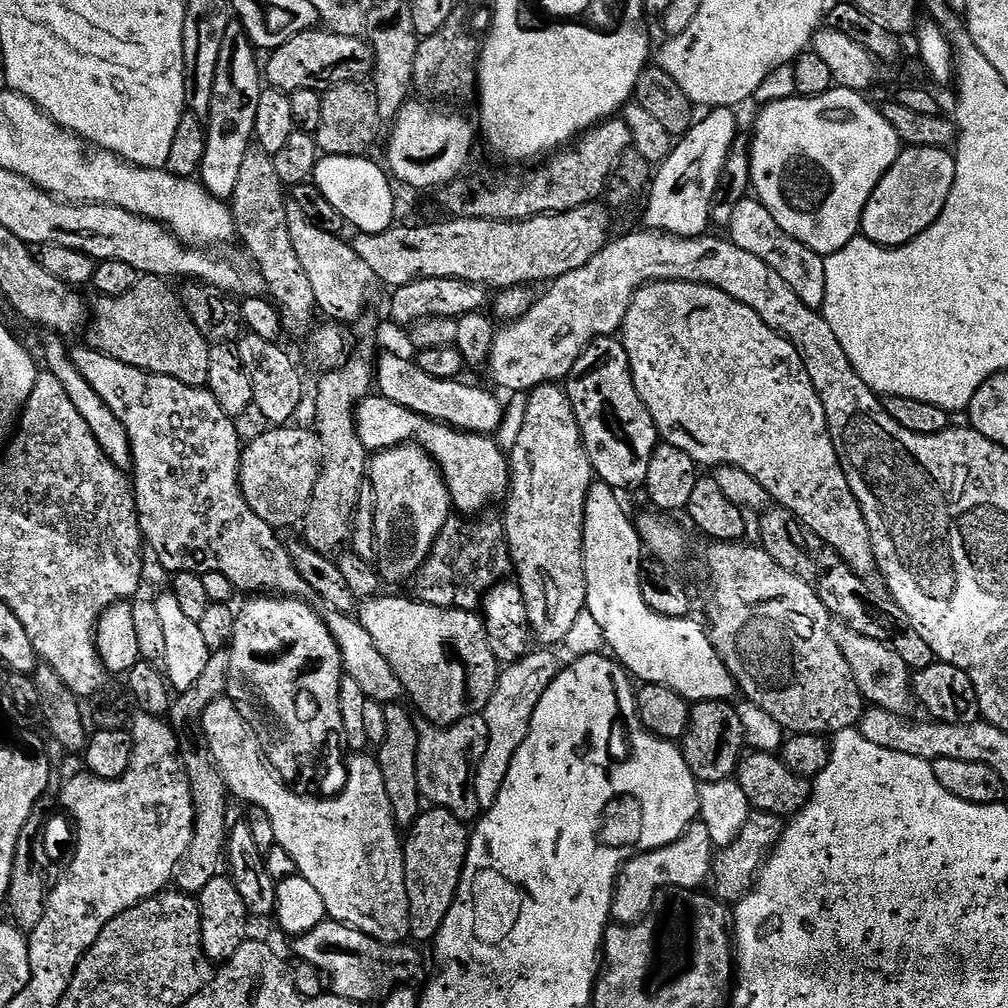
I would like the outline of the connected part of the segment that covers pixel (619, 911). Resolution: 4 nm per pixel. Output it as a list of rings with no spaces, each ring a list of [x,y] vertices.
[[[697,822],[686,831],[684,836],[670,846],[662,846],[658,850],[641,852],[633,860],[624,865],[616,878],[616,893],[612,896],[611,919],[617,924],[637,924],[653,911],[652,903],[656,900],[656,891],[664,890],[696,890],[700,884],[712,875],[712,857],[714,845],[710,838],[710,830],[702,822]]]

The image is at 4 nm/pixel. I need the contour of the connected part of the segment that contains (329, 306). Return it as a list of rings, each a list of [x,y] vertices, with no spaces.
[[[289,203],[288,221],[290,222],[290,238],[294,241],[294,251],[298,254],[298,259],[302,261],[302,266],[306,269],[311,284],[314,285],[317,309],[323,315],[325,312],[328,315],[325,317],[332,322],[341,322],[340,320],[354,322],[365,315],[364,303],[368,300],[368,291],[371,290],[372,284],[374,285],[370,266],[366,266],[366,262],[362,262],[362,258],[358,258],[358,254],[352,249],[352,245],[347,239],[340,240],[344,238],[341,238],[337,233],[327,232],[314,226],[314,222],[310,222],[310,218],[306,218],[306,214],[302,214],[302,209],[297,204]]]

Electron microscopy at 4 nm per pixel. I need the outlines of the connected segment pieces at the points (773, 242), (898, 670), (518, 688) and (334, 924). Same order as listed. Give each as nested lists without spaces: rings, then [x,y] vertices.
[[[745,198],[738,202],[726,232],[735,244],[742,246],[742,250],[754,254],[754,258],[762,258],[762,262],[766,262],[766,266],[770,266],[770,270],[774,270],[774,274],[778,274],[778,278],[782,278],[782,282],[786,282],[786,286],[790,286],[790,290],[794,290],[794,294],[798,294],[806,306],[823,309],[826,298],[824,257],[802,246],[802,242],[790,238],[790,234],[786,234],[786,230],[774,222],[774,214],[770,214],[770,210],[766,210],[766,206],[762,206],[759,200]]]
[[[837,623],[832,628],[832,633],[834,642],[838,642],[838,650],[842,650],[846,662],[850,662],[850,670],[854,674],[854,680],[858,682],[858,690],[869,705],[906,717],[911,717],[912,711],[917,711],[918,701],[912,690],[913,669],[909,668],[908,663],[893,648],[886,647],[874,638],[866,638],[842,623]]]
[[[529,651],[518,662],[507,665],[500,673],[500,681],[496,683],[494,694],[482,715],[488,727],[488,745],[486,754],[482,754],[482,762],[476,771],[476,789],[481,809],[494,806],[498,794],[502,790],[502,782],[506,782],[506,774],[510,770],[510,762],[514,762],[514,754],[518,754],[518,746],[526,742],[526,734],[532,729],[534,710],[546,694],[550,682],[560,673],[561,661],[556,661],[555,651]]]
[[[326,918],[314,930],[295,937],[296,960],[314,966],[330,981],[335,995],[350,998],[362,1006],[371,1000],[383,1001],[401,985],[411,985],[424,972],[424,960],[420,952],[408,942],[385,944],[367,936],[362,930],[348,924]]]

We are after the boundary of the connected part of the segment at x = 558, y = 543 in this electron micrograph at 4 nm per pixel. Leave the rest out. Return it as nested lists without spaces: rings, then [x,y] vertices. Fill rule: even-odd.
[[[559,383],[543,384],[532,389],[528,395],[528,405],[526,406],[526,420],[523,423],[522,431],[519,433],[518,442],[510,452],[510,491],[506,497],[508,509],[502,512],[504,521],[504,533],[508,535],[508,549],[512,555],[512,567],[514,569],[515,583],[519,584],[522,590],[522,598],[526,598],[528,607],[528,621],[532,627],[533,637],[540,640],[541,645],[556,646],[552,644],[564,642],[573,629],[574,622],[578,619],[586,608],[586,578],[584,577],[584,507],[586,506],[586,490],[590,490],[594,473],[592,463],[584,449],[584,439],[580,433],[578,422],[574,418],[574,410],[570,406],[570,398],[567,391]]]

